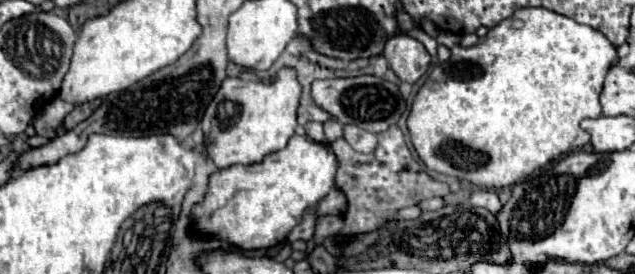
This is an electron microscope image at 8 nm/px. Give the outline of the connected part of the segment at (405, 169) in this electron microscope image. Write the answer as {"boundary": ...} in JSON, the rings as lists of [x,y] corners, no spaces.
{"boundary":[[[397,126],[379,132],[377,138],[379,144],[371,154],[361,154],[353,150],[345,138],[331,142],[331,148],[339,162],[337,188],[347,196],[347,204],[349,204],[345,214],[345,228],[341,230],[341,234],[371,232],[379,228],[383,222],[393,220],[401,208],[415,206],[425,198],[445,196],[449,192],[447,184],[431,180],[425,174],[425,170],[419,166],[419,162],[413,160],[405,144],[403,132]]]}

